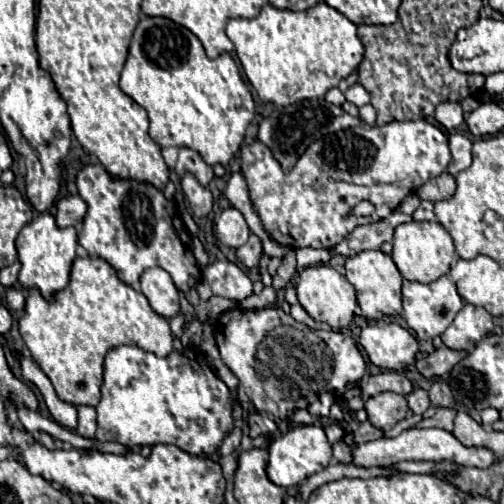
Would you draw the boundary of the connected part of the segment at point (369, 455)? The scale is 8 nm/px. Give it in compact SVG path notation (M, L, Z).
M406 429L402 431L398 437L394 439L376 439L370 443L362 443L356 445L352 449L354 455L354 465L362 465L362 467L384 467L384 465L392 465L398 461L454 461L458 465L466 465L466 467L488 467L494 463L494 453L488 447L466 447L462 445L454 433L444 431L444 429Z

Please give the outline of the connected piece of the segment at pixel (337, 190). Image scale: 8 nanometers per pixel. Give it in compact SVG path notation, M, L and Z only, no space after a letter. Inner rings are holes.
M426 119L418 121L392 121L388 125L366 127L358 125L354 129L338 131L334 135L322 137L312 143L306 153L298 159L290 173L284 173L280 163L272 157L266 145L254 141L252 145L242 147L242 173L250 187L250 199L254 209L258 211L264 229L272 235L274 241L280 245L288 245L292 249L298 247L322 247L330 249L348 237L352 229L362 223L372 223L378 219L388 217L406 195L414 193L422 183L432 177L438 177L446 171L450 161L448 137L436 125L428 123ZM368 199L374 203L376 213L372 217L354 217L352 209L358 201Z

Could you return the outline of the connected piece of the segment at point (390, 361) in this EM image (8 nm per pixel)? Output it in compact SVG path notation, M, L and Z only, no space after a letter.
M396 323L366 325L360 333L360 345L370 363L392 371L404 371L410 367L418 353L418 341L414 335Z

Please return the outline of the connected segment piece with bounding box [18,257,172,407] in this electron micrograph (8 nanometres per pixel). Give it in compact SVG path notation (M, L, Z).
M100 257L76 259L70 283L62 291L56 291L50 301L44 299L36 287L30 289L18 325L26 347L40 369L50 377L56 395L72 405L98 405L102 363L108 349L138 345L156 357L166 357L172 351L168 321L154 313L148 299L120 281L116 271Z

